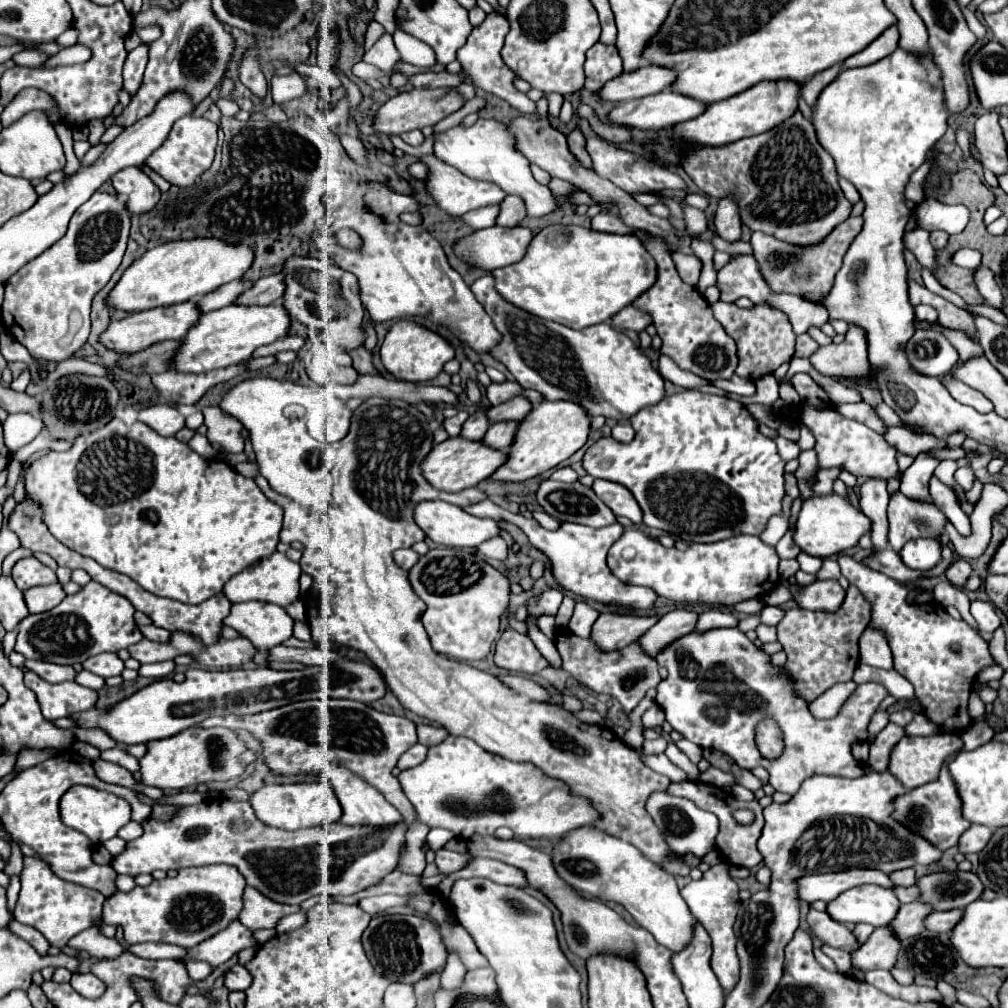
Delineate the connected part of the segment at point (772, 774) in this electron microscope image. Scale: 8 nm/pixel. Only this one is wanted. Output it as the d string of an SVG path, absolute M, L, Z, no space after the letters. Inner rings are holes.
M713 628L707 632L685 634L663 648L657 654L657 662L669 672L667 680L657 686L657 704L663 708L665 718L673 726L673 730L701 748L713 748L727 754L741 768L763 766L769 772L769 784L777 792L795 794L801 782L813 774L833 774L845 778L859 778L865 774L865 768L851 754L851 744L867 740L869 720L879 708L881 700L887 696L887 690L881 684L857 686L847 704L841 708L839 716L835 716L833 720L817 720L809 712L809 706L791 692L791 680L787 674L783 674L783 668L773 666L769 662L769 656L761 652L739 628ZM765 716L773 716L779 724L783 724L785 752L775 760L763 758L755 744L755 724Z

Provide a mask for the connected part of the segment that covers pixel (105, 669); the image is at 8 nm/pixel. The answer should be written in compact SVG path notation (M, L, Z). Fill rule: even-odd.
M99 654L99 656L93 656L91 660L85 660L83 668L101 678L109 678L109 676L119 676L125 666L117 654Z

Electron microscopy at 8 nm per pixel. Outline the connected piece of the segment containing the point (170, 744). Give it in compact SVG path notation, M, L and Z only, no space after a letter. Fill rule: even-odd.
M187 728L171 738L151 740L147 754L139 760L141 782L161 790L183 790L205 782L227 782L245 772L241 754L247 750L235 730L229 728Z

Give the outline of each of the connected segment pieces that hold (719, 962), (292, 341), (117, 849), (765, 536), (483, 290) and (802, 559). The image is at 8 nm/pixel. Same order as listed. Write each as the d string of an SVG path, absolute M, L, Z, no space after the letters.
M721 862L717 866L713 866L711 870L707 870L703 874L701 880L697 882L689 882L683 890L681 890L681 896L683 900L687 902L687 906L691 908L691 912L695 914L695 918L699 920L699 924L709 932L711 936L711 942L713 942L713 956L711 956L711 966L713 966L713 972L717 974L719 978L719 984L723 986L725 994L729 994L737 980L739 980L739 958L737 958L737 952L735 952L735 934L733 934L733 922L735 922L735 916L737 916L737 910L739 910L739 904L741 904L741 898L739 898L739 886L737 882L731 878L729 874L729 864L727 862Z
M289 334L285 336L283 340L275 340L275 344L267 344L263 348L257 348L253 358L259 358L259 356L271 356L271 354L277 354L277 352L283 352L283 350L299 350L301 346L305 344L305 340L301 336L295 336L295 334Z
M115 836L115 838L111 838L111 840L107 840L105 844L103 844L109 852L111 852L111 856L115 858L115 856L119 856L123 850L125 850L125 846L127 846L127 842L125 840L121 840L119 836Z
M787 496L787 500L783 500L783 512L779 516L773 516L765 528L765 532L761 534L761 540L775 546L781 536L787 532L789 528L789 508L791 508L791 498Z
M491 274L475 280L471 292L501 332L501 342L491 350L491 356L503 362L523 388L533 388L547 400L577 402L589 416L615 420L629 420L635 412L657 404L665 396L663 378L651 366L651 360L621 330L609 324L573 330L523 312L495 290L495 278Z
M801 552L797 556L797 562L799 562L799 568L803 572L809 572L809 574L817 574L819 568L821 568L821 558L815 558L815 556L807 556L805 552Z

